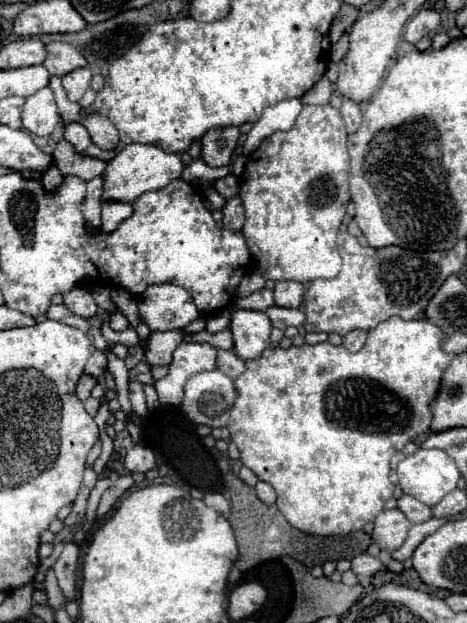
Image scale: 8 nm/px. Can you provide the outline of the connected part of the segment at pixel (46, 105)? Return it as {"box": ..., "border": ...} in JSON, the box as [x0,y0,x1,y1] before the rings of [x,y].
{"box":[22,87,60,137],"border":[[[48,87],[40,89],[38,93],[26,99],[22,107],[22,127],[24,129],[28,129],[30,133],[38,137],[46,137],[56,129],[58,123],[60,123],[60,117],[56,111],[54,95]]]}

